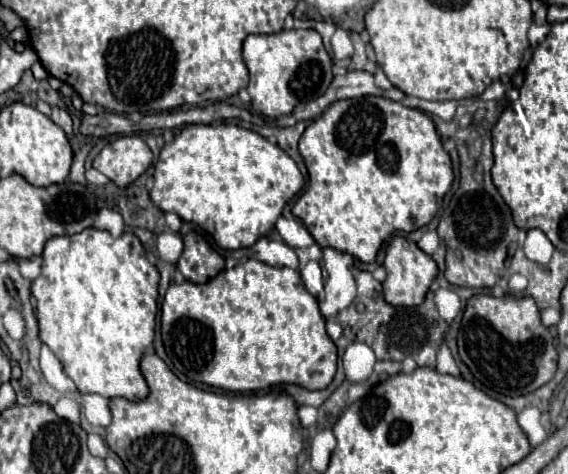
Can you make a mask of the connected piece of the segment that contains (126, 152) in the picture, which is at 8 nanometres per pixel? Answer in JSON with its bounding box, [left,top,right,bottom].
[93,136,153,188]

